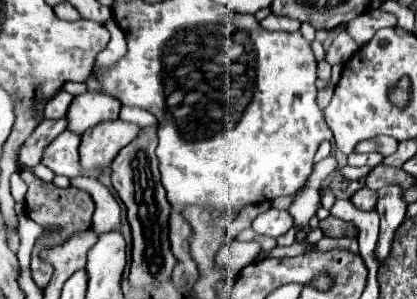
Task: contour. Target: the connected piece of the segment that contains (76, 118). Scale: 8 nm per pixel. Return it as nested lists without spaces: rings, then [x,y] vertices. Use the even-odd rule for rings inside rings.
[[[106,92],[80,94],[72,100],[66,114],[68,130],[82,134],[104,120],[116,120],[120,114],[120,106],[120,100]]]

